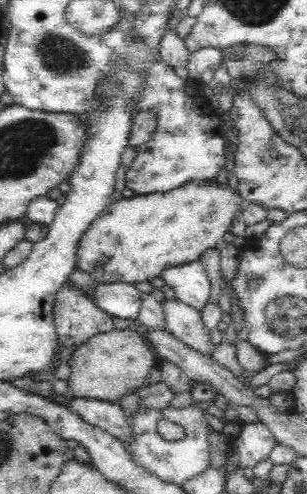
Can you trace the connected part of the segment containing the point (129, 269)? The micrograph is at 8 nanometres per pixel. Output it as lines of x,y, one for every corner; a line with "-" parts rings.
215,182
212,186
199,188
186,185
169,192
135,195
112,201
84,232
76,252
76,268
99,284
143,284
163,277
169,268
183,266
199,260
207,249
221,244
229,236
232,220
243,202
238,193
228,186

